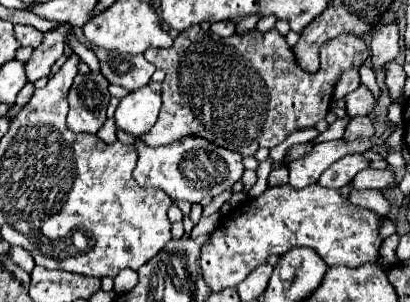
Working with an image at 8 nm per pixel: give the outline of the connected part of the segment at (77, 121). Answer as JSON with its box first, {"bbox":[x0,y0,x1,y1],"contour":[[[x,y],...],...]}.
{"bbox":[67,74,107,134],"contour":[[[77,74],[69,90],[69,114],[67,126],[73,132],[97,134],[103,122],[107,120],[107,80],[103,74]]]}

